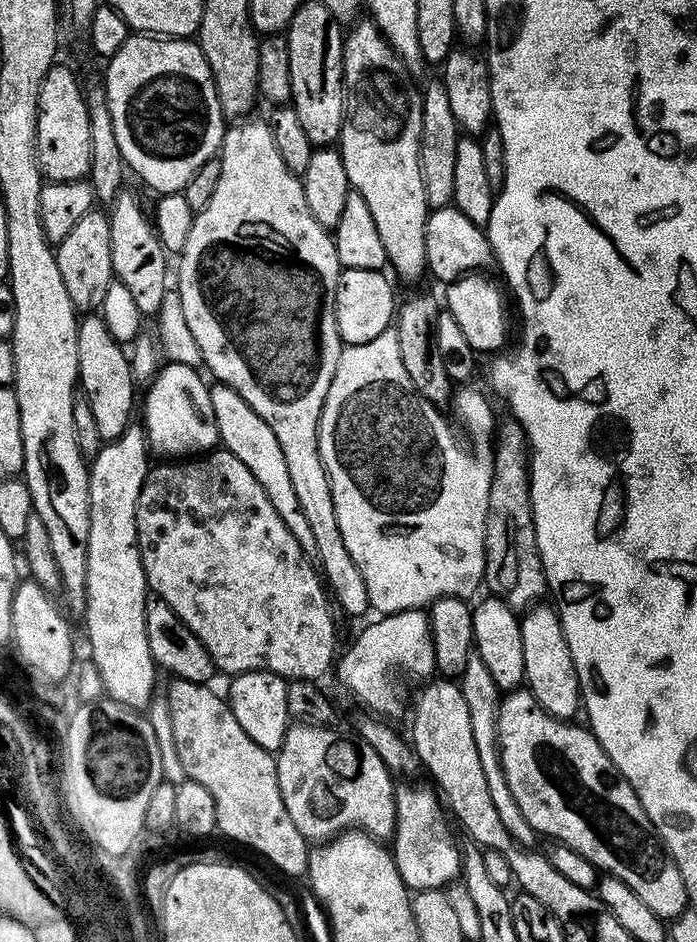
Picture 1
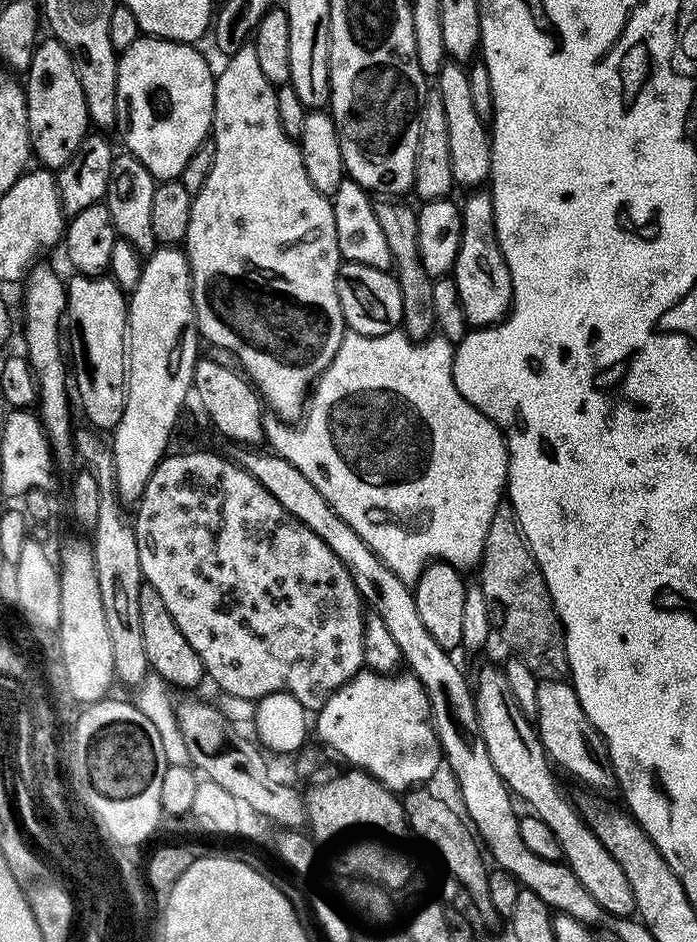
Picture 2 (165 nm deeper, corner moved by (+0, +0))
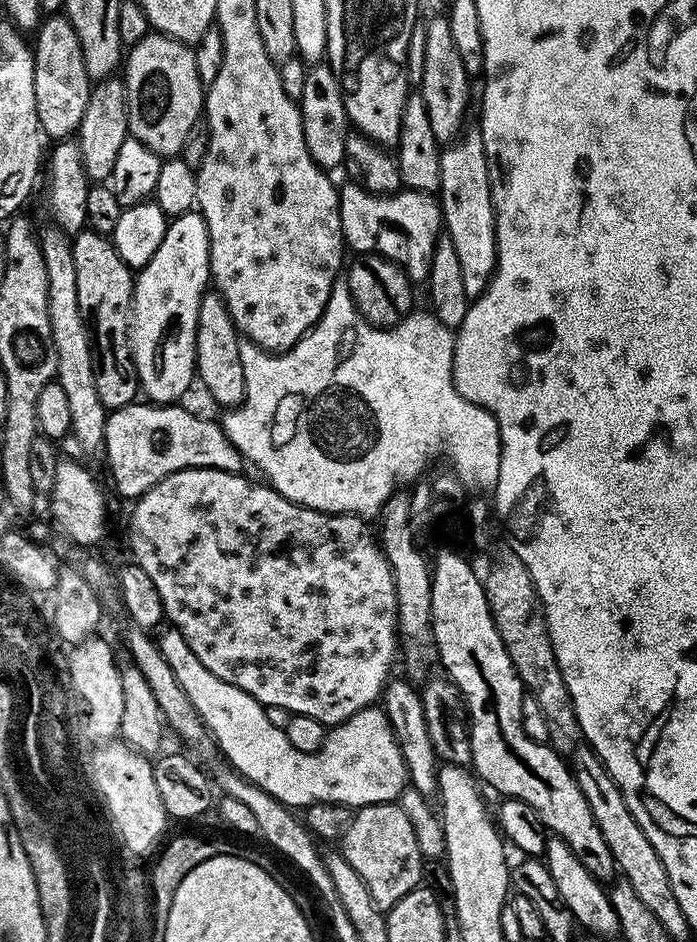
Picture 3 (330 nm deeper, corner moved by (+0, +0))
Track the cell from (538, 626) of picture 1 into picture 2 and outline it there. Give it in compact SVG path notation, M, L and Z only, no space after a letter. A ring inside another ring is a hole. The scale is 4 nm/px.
M544 678L538 683L538 714L534 721L534 727L540 734L540 741L544 751L548 753L548 759L557 769L565 768L576 780L585 784L585 789L595 790L600 794L608 794L611 788L617 787L616 771L612 768L612 759L608 753L608 747L600 731L586 718L586 710L582 710L582 702L578 702L578 694L573 690L571 683L564 678Z

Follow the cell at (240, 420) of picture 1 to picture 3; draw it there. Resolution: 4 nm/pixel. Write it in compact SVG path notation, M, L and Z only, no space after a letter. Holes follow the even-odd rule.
M215 290L205 291L198 306L198 330L196 331L196 374L199 383L208 387L208 392L224 407L231 410L244 403L244 391L248 376L242 370L240 346L242 337L236 331L236 323L230 318L226 302Z

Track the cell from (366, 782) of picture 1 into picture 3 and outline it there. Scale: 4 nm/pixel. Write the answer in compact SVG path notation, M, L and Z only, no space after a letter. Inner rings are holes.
M399 803L368 804L359 809L343 834L342 851L346 862L354 866L358 878L366 882L370 898L381 910L392 908L398 898L421 887L420 875L424 872L425 861L420 855L414 826Z

